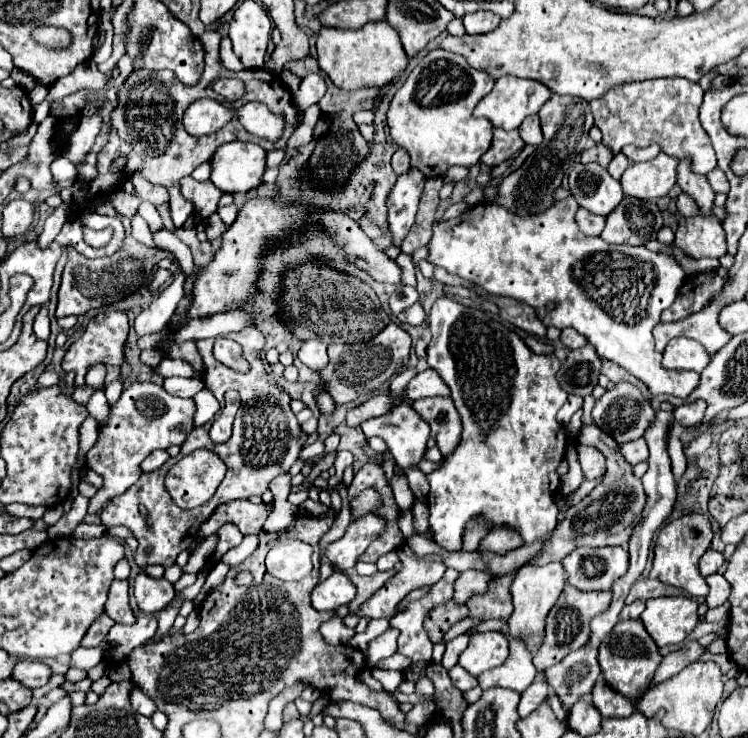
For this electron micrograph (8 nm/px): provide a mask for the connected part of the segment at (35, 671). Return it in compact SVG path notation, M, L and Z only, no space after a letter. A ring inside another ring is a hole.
M21 660L21 662L17 662L17 666L13 670L13 678L19 680L21 684L25 684L27 688L45 686L49 682L49 676L51 676L51 668L43 662L35 662L35 660Z

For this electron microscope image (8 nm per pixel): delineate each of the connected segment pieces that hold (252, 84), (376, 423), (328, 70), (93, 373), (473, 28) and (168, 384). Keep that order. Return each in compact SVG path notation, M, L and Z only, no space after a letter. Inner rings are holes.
M243 70L241 74L237 74L243 82L245 82L245 102L271 102L271 104L283 104L283 116L285 116L286 126L282 138L275 144L262 139L262 148L269 152L274 149L284 149L287 147L287 140L299 125L295 121L293 114L293 102L291 102L291 94L287 92L287 88L283 86L283 82L279 80L279 76L273 76L267 70Z
M403 402L403 404L395 406L391 412L383 414L383 416L377 416L377 418L369 418L367 422L363 422L363 424L361 424L361 430L363 430L365 438L379 436L379 438L385 440L385 444L389 446L389 452L393 454L395 462L405 470L407 480L409 480L409 488L413 490L415 498L425 502L427 492L429 492L429 482L427 482L427 476L415 468L415 464L417 464L419 460L423 460L423 452L427 450L429 424L411 408L409 402Z
M369 22L361 30L321 28L317 36L317 60L321 70L333 80L337 88L381 88L393 82L407 68L407 54L401 46L399 34L389 22Z
M95 364L95 366L91 366L91 368L87 370L85 383L89 386L97 388L97 390L103 390L105 384L105 374L107 374L105 366Z
M473 12L473 14L463 16L463 26L465 26L467 34L491 32L499 22L501 22L501 18L491 12Z
M171 376L171 378L165 378L163 388L165 388L169 394L173 394L173 396L179 396L179 398L193 398L199 390L205 388L205 382L203 382L203 380L197 380L197 378Z

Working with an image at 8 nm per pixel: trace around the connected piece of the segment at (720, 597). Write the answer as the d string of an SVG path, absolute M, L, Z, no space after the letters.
M721 574L707 576L705 580L707 580L709 588L711 588L709 594L707 594L707 606L709 606L709 608L717 608L717 606L725 604L727 598L729 598L729 592L731 592L729 582L727 582Z

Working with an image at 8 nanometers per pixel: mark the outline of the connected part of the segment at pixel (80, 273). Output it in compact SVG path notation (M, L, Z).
M121 216L121 224L125 226L125 240L123 240L123 248L119 248L115 252L115 256L105 258L105 260L89 260L85 256L77 254L75 250L69 250L67 264L65 264L65 270L63 270L61 288L59 288L57 318L71 316L71 314L81 316L81 314L85 314L93 308L101 308L101 306L117 302L117 300L133 294L141 286L147 286L147 282L153 276L153 268L165 256L165 252L139 244L131 236L129 218Z

